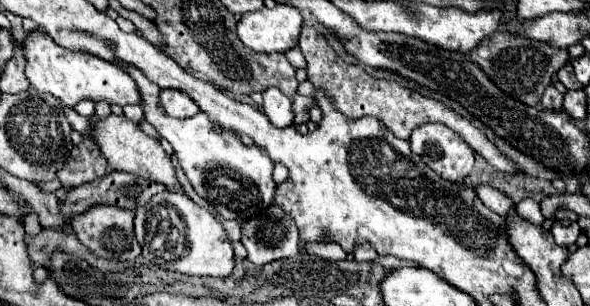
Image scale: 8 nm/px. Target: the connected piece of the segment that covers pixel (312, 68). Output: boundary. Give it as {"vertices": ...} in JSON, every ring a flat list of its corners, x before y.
{"vertices":[[303,26,301,30,301,38,299,38,299,48,303,52,303,56,307,58,307,80,317,88,323,90,327,94,327,98,333,102,335,110,339,110,341,114,345,114,347,118,363,118,363,116,373,116,377,120,381,120,395,136,409,140,411,132,415,126,425,124,425,122,441,122,445,126,449,126,451,130,459,132,467,144,479,152,489,164,493,164,495,168,499,168,501,172,513,172,513,162,503,156,499,152,499,148,487,140,487,136,473,126,467,118,459,116,457,112,453,112,451,108,443,106,441,102,429,100,417,92,411,92,407,88,397,86,395,82,387,82,387,80,379,80,369,76,359,64,347,64,345,60,341,60,333,48,317,34,317,30,313,26]]}

